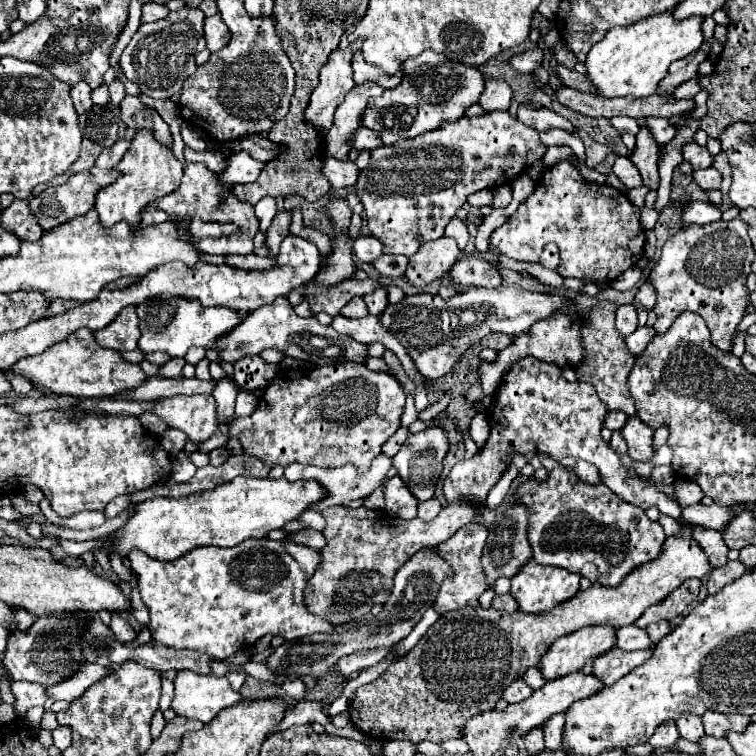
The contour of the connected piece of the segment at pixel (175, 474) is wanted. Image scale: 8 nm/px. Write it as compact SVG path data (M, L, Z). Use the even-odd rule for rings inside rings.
M180 452L174 460L172 460L172 480L186 484L190 482L190 478L196 474L196 466L188 460L188 456L184 452Z

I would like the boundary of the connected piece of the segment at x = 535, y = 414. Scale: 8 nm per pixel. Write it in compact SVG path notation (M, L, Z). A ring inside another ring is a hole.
M534 356L520 358L502 382L496 392L492 410L488 410L486 414L490 420L488 442L484 444L484 448L480 448L476 456L458 462L450 470L444 482L444 496L448 502L466 500L474 502L476 506L484 502L490 488L502 478L502 474L510 466L514 454L522 454L526 458L534 454L546 454L554 460L574 456L594 464L600 470L602 482L626 502L642 510L658 506L660 512L678 520L678 512L682 512L678 502L638 478L632 470L624 470L620 456L608 448L608 442L602 440L600 430L608 408L598 400L592 384L568 382L556 364L546 364Z

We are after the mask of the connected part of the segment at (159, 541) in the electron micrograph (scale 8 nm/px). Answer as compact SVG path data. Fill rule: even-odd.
M240 476L240 478L234 478L232 482L216 486L214 490L202 490L182 498L154 498L154 500L134 504L134 512L128 516L126 524L116 532L108 534L106 542L110 544L102 544L98 550L106 552L108 556L120 554L122 558L126 558L132 550L142 550L148 556L158 560L176 560L198 546L236 546L248 538L264 538L270 530L280 528L288 520L294 520L300 512L304 512L306 508L310 508L322 498L324 498L324 488L316 480L288 482L286 478L270 480L270 478Z

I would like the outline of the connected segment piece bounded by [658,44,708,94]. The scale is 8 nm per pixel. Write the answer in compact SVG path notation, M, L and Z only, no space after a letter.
M702 44L702 48L700 48L698 52L692 52L692 54L684 56L682 60L674 62L674 64L670 66L670 72L668 72L666 80L662 80L662 84L660 84L660 88L658 88L658 94L672 94L672 90L674 90L678 84L682 84L682 82L694 78L694 76L698 74L700 62L706 60L706 56L708 56L708 52L704 52L704 50L708 50L706 44Z

